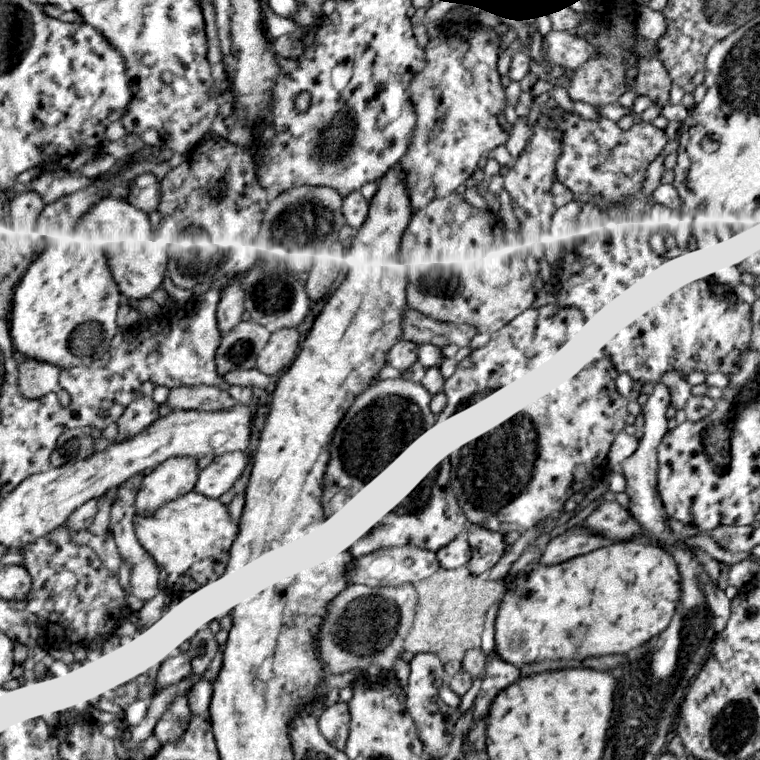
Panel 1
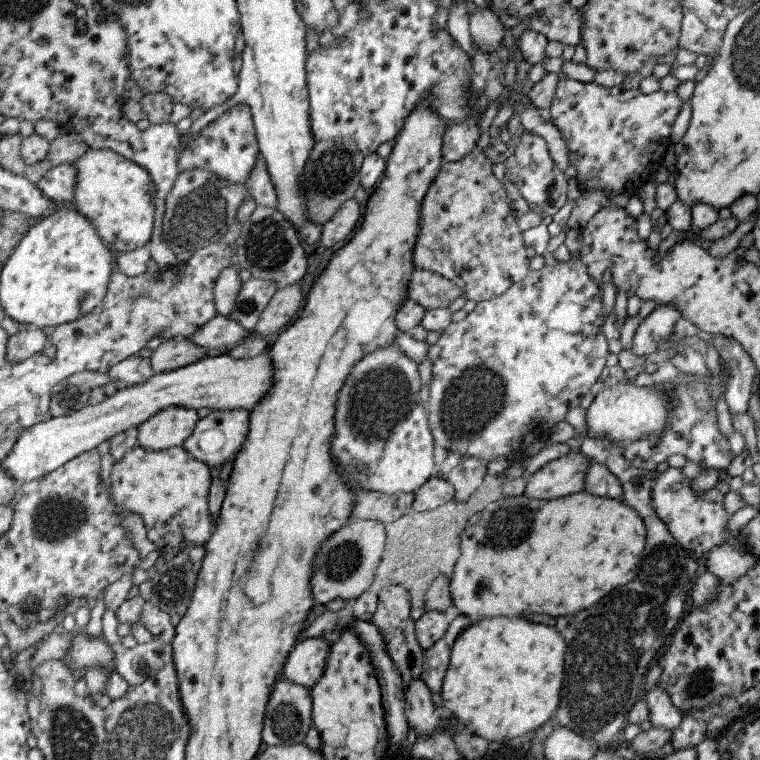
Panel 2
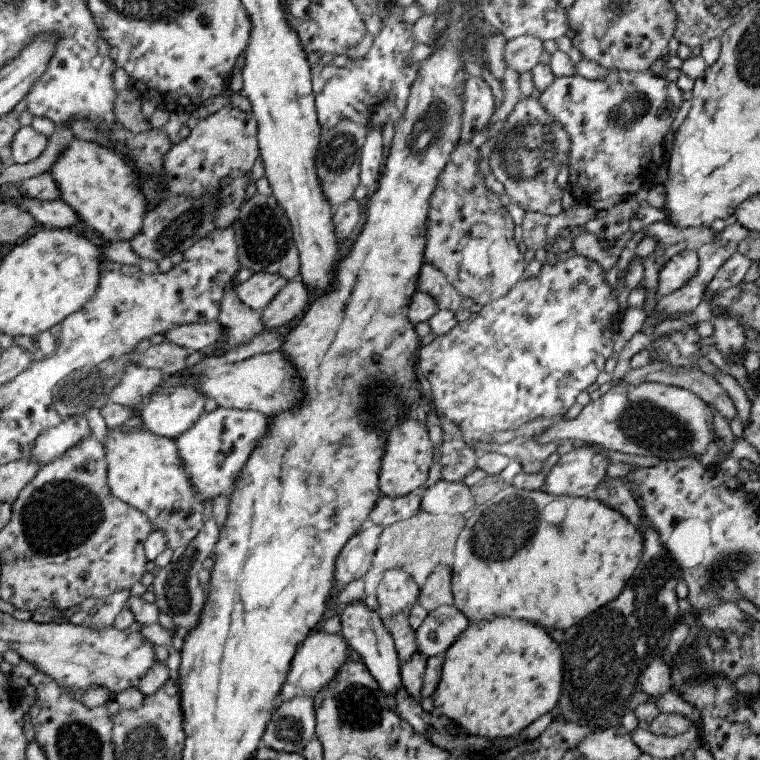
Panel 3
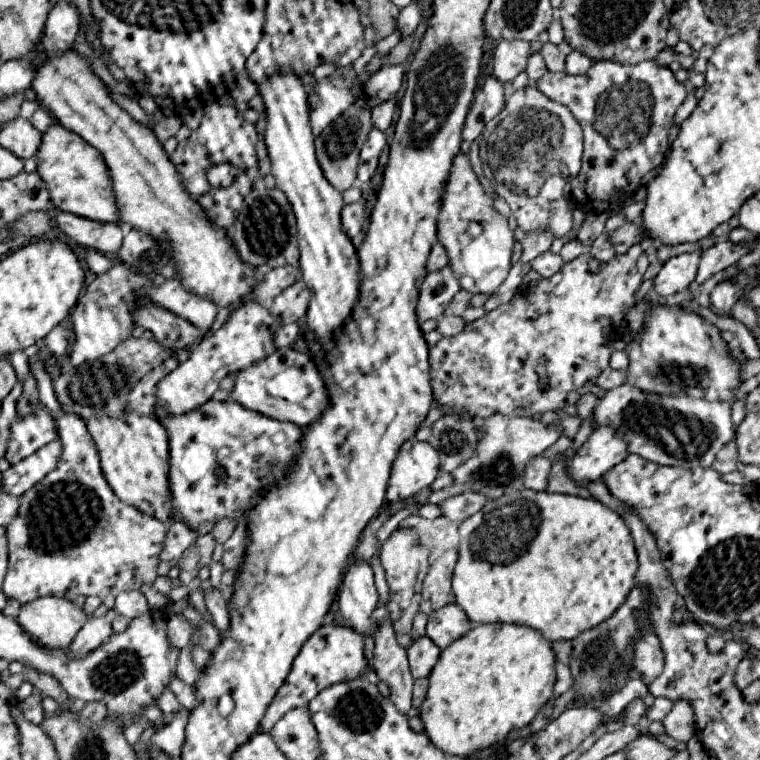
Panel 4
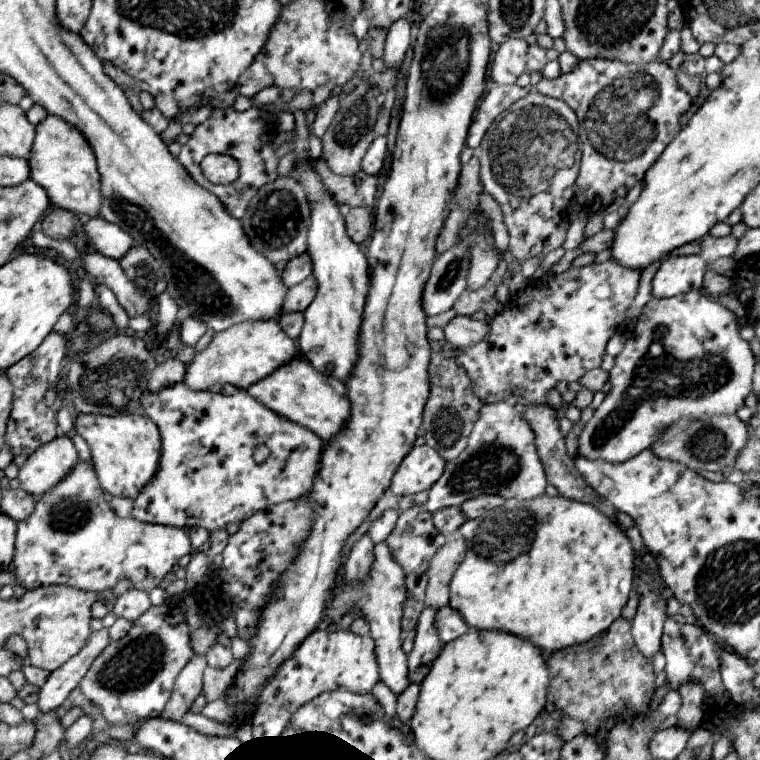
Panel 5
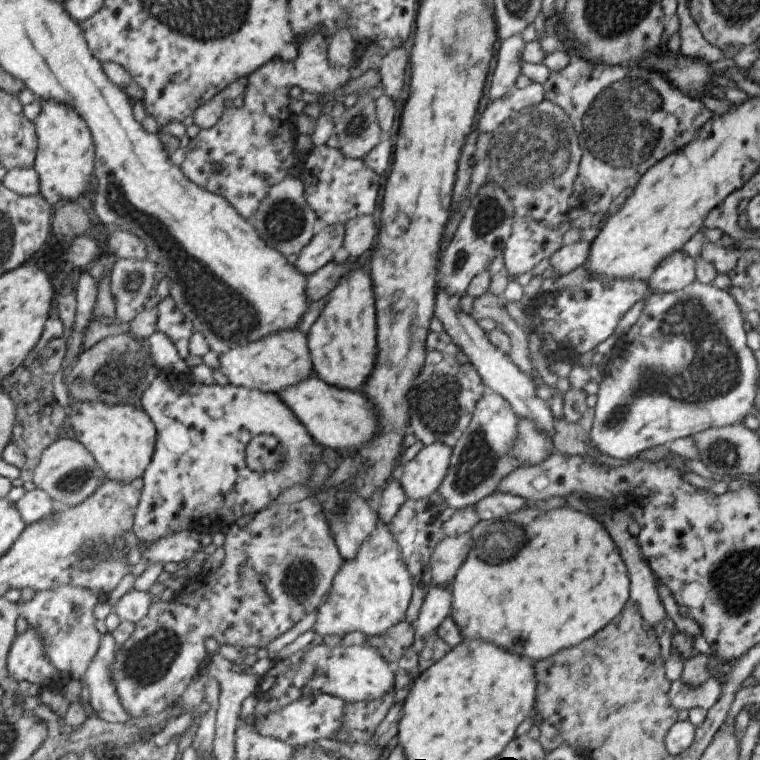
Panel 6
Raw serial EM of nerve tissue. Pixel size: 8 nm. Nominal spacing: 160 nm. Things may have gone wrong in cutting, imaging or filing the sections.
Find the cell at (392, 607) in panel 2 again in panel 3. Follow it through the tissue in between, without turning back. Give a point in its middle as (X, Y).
(397, 593)

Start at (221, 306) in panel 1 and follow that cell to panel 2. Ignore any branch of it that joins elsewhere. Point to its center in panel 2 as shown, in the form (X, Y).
(228, 285)

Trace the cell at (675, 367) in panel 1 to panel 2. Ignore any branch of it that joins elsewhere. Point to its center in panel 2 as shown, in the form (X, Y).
(727, 297)

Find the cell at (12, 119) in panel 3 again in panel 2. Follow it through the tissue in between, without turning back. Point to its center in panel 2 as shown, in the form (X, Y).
(4, 151)

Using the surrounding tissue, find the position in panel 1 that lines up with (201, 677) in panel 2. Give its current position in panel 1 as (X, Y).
(235, 743)

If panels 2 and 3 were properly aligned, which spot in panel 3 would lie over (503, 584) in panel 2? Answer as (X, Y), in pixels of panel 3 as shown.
(503, 584)

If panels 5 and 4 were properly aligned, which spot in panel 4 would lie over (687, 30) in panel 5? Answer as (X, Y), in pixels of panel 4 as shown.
(687, 30)

